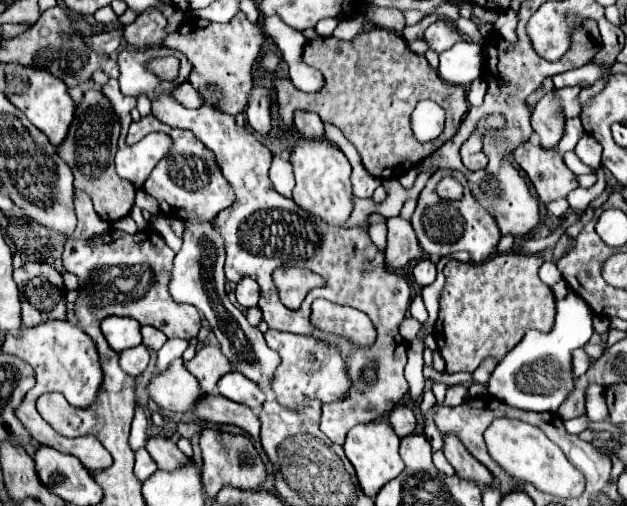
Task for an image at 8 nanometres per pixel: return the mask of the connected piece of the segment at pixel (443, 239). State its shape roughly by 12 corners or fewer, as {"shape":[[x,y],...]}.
{"shape":[[439,170],[419,194],[413,230],[425,254],[457,250],[485,262],[501,238],[497,222],[471,196],[443,200]]}

